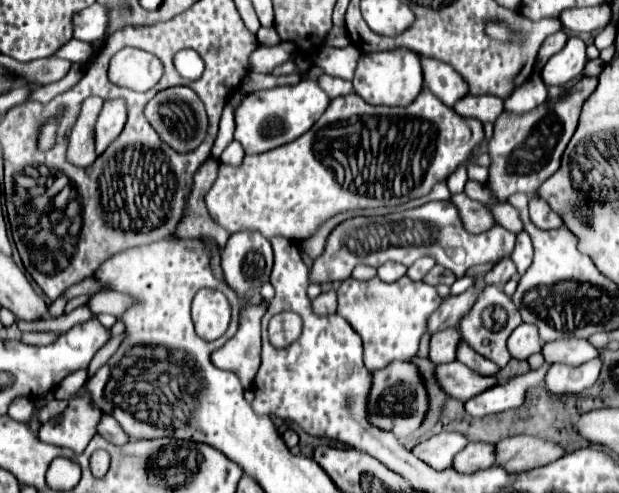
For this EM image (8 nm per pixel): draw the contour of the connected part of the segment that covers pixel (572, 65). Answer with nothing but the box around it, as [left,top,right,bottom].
[542,37,586,87]

